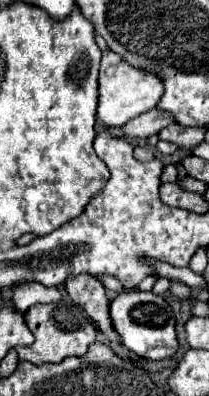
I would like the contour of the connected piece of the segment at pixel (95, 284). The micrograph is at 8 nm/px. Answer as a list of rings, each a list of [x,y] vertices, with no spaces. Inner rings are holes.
[[[79,274],[79,276],[71,276],[65,284],[65,290],[69,292],[71,300],[81,306],[93,320],[93,324],[99,328],[99,332],[103,332],[111,346],[121,354],[121,356],[127,356],[129,360],[133,362],[139,362],[137,356],[133,356],[133,352],[129,352],[123,344],[121,344],[121,338],[113,332],[113,326],[111,326],[111,320],[109,320],[109,298],[105,294],[105,288],[103,284],[89,276],[89,274]]]

